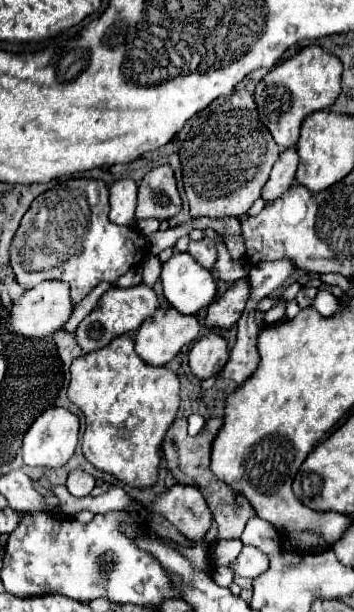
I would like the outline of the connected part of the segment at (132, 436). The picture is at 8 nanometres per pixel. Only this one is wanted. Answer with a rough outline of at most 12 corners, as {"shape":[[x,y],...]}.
{"shape":[[133,339],[71,363],[83,453],[145,489],[179,409],[179,379]]}

